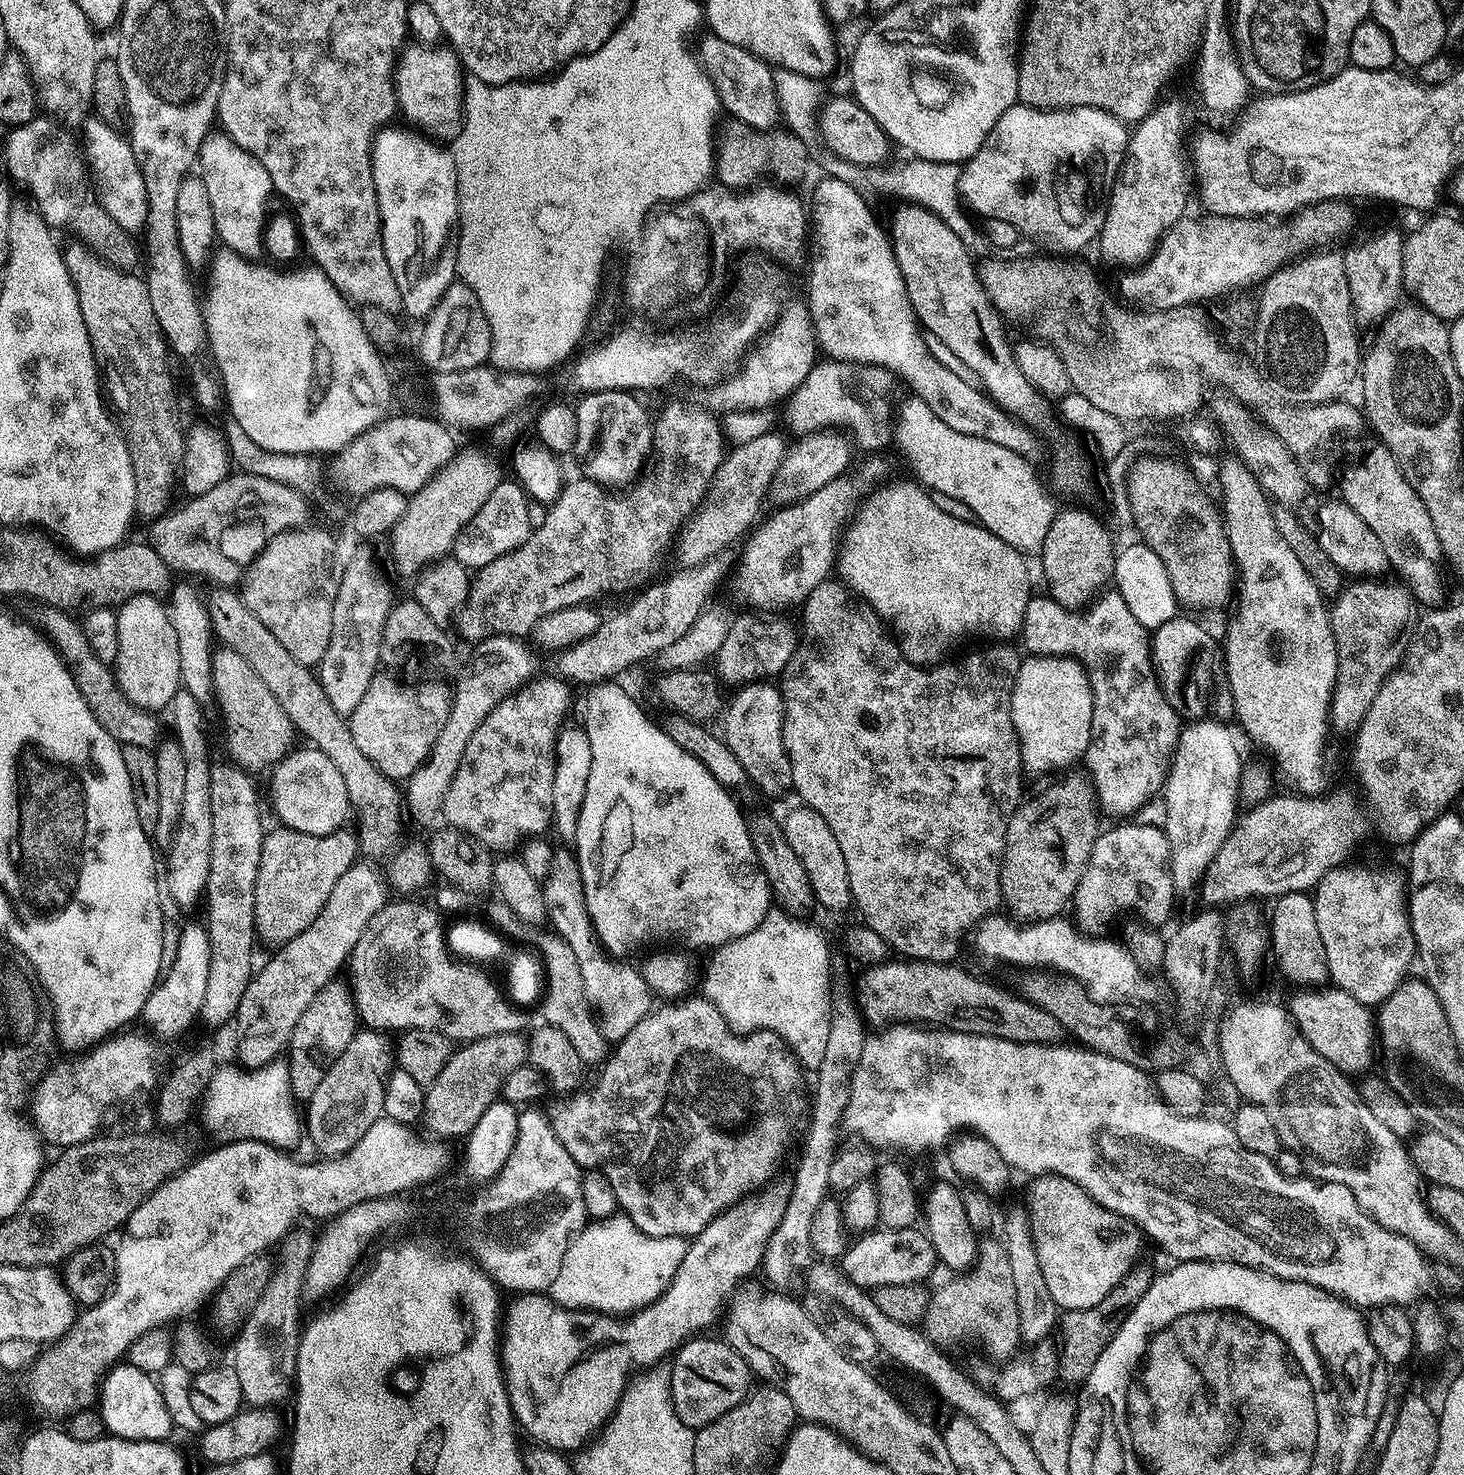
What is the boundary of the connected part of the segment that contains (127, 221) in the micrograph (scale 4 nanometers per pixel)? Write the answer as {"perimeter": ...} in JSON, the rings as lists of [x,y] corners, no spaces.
{"perimeter":[[[89,118],[82,125],[82,152],[90,169],[90,180],[97,192],[98,202],[128,232],[139,233],[148,223],[148,199],[146,198],[146,182],[142,182],[142,174],[138,162],[132,156],[132,146],[127,139],[112,125]]]}

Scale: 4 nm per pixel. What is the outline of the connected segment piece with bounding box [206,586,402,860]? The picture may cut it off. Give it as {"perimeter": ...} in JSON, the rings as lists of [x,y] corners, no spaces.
{"perimeter":[[[216,586],[206,596],[208,617],[212,623],[215,639],[234,654],[242,654],[254,674],[266,682],[266,687],[274,698],[278,698],[278,706],[286,710],[286,718],[290,718],[293,729],[305,736],[307,743],[313,748],[322,750],[334,766],[338,766],[338,774],[342,774],[342,782],[346,782],[349,805],[354,809],[358,833],[358,848],[374,859],[380,860],[388,852],[388,840],[396,840],[400,836],[400,804],[402,808],[402,792],[397,781],[391,780],[362,750],[354,743],[354,734],[350,734],[348,720],[330,706],[330,698],[326,698],[326,690],[322,690],[319,675],[309,665],[298,662],[258,618],[254,618],[254,610],[246,606],[239,591],[228,586]]]}

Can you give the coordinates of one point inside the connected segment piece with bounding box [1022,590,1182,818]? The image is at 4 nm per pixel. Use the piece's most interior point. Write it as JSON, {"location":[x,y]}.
{"location":[1134,733]}

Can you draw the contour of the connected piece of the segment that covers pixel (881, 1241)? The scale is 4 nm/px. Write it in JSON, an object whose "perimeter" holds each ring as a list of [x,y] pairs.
{"perimeter":[[[919,1227],[884,1228],[865,1232],[847,1245],[842,1256],[844,1273],[859,1288],[869,1290],[878,1286],[894,1286],[895,1284],[919,1284],[927,1281],[927,1276],[938,1268],[936,1251],[927,1235],[919,1232]]]}

